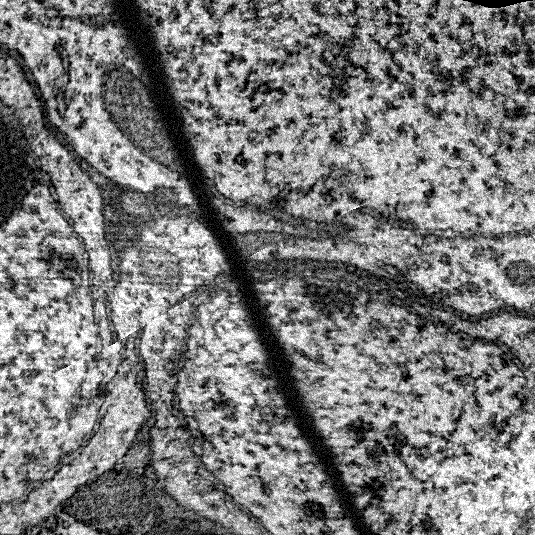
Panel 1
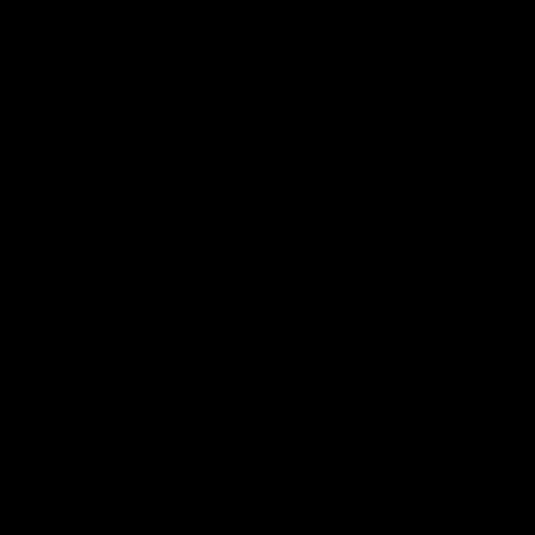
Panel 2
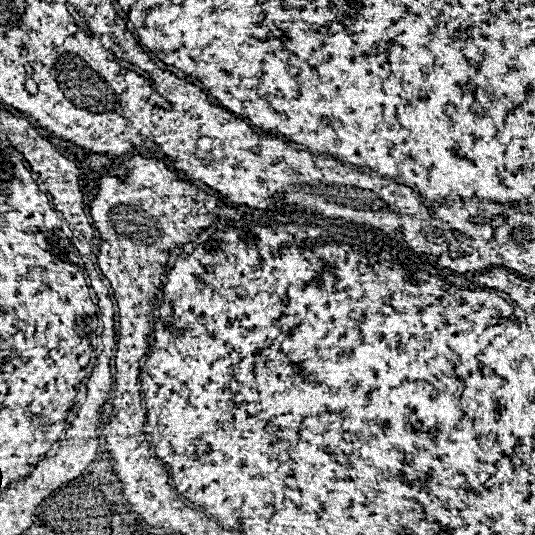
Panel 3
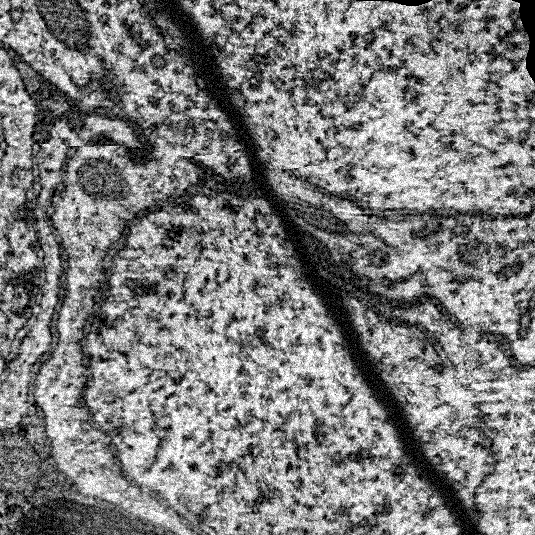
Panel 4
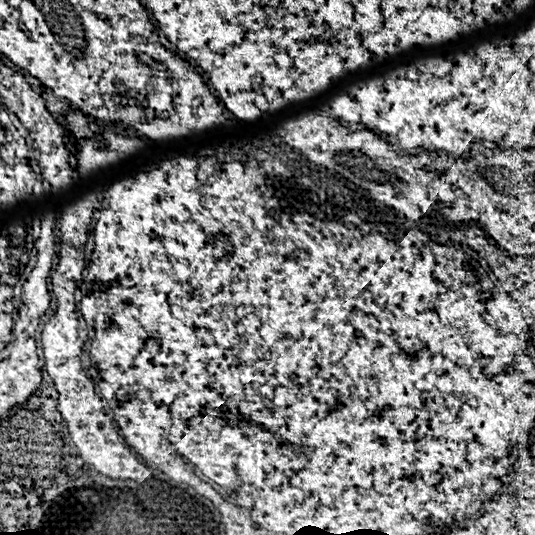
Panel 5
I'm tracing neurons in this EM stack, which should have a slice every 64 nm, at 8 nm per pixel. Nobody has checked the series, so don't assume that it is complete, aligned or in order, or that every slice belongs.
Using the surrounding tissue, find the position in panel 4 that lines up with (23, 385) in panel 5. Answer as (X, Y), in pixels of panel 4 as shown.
(8, 410)

